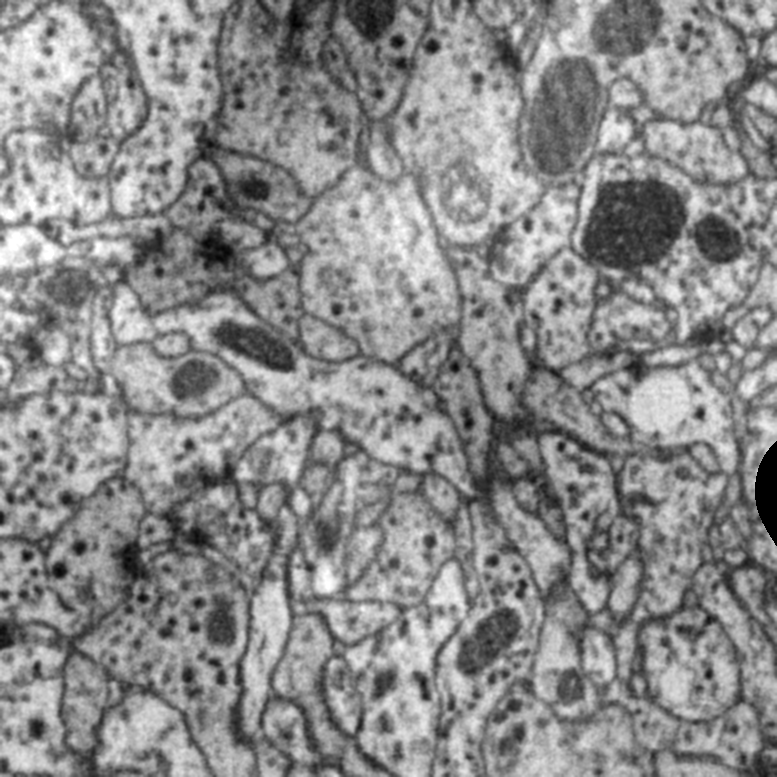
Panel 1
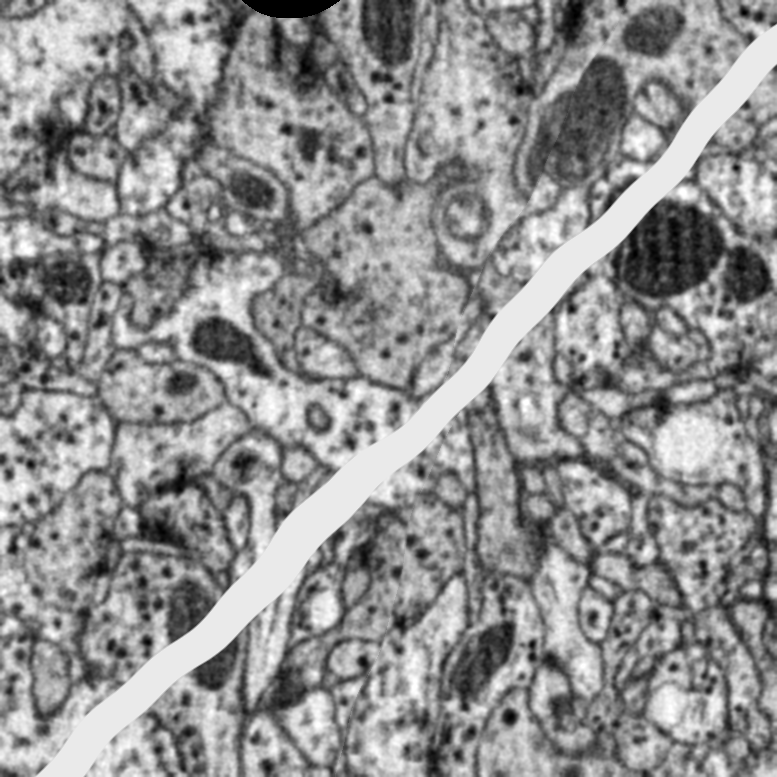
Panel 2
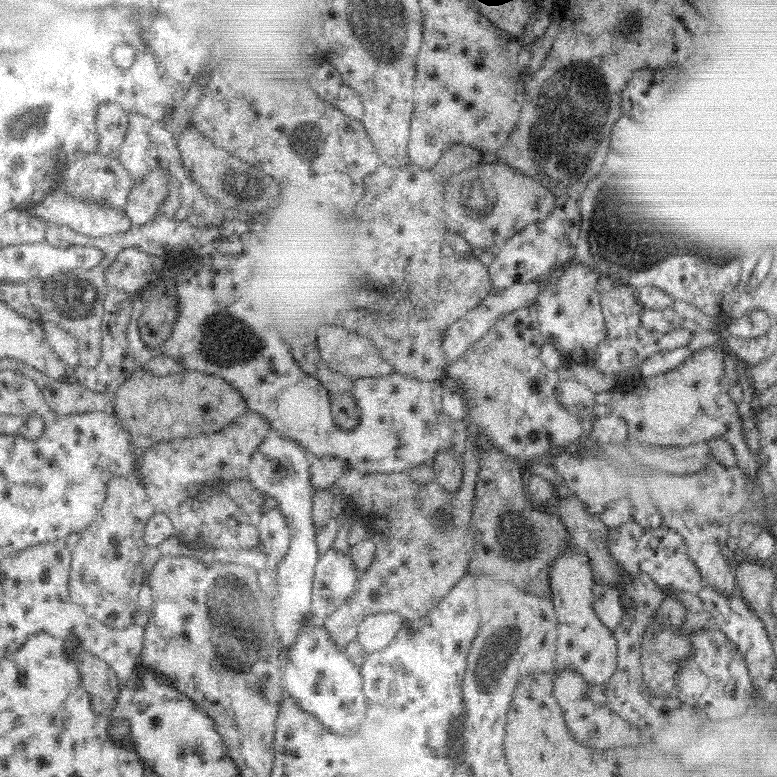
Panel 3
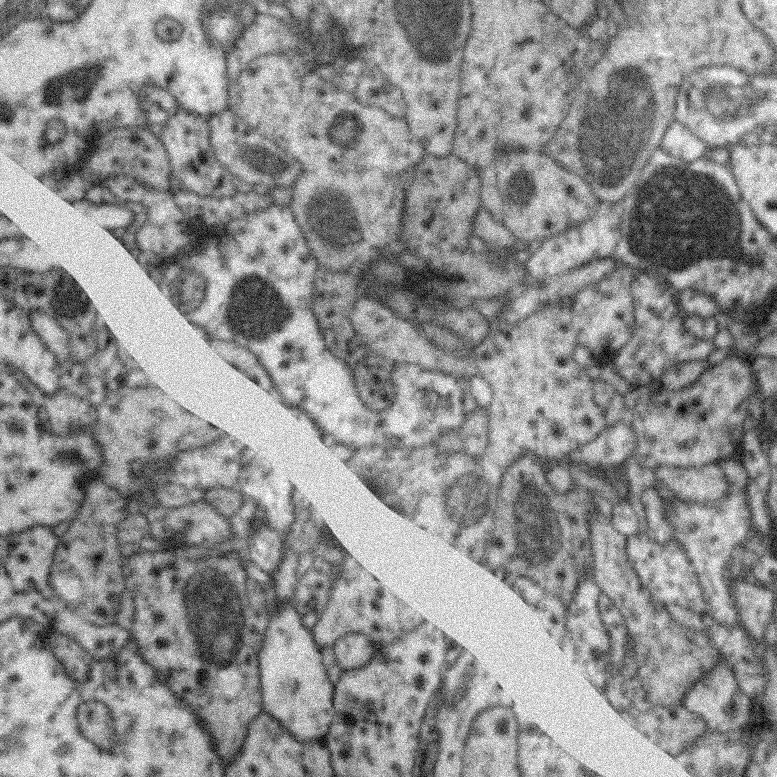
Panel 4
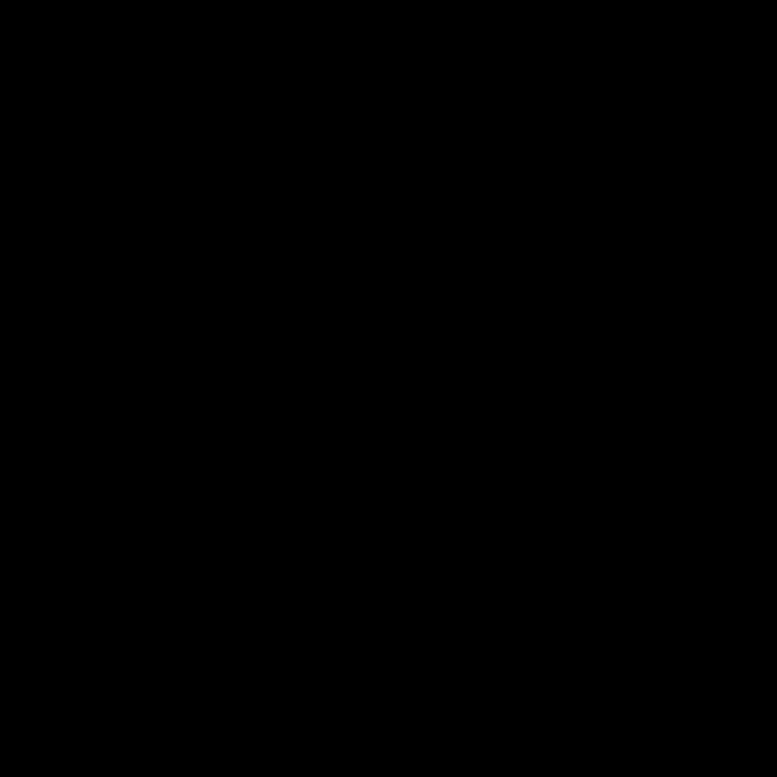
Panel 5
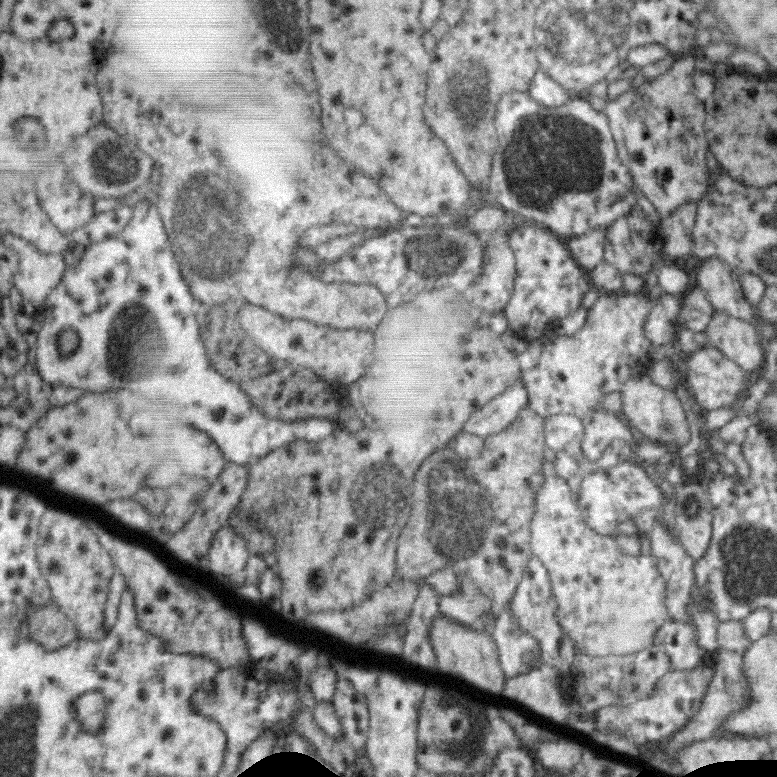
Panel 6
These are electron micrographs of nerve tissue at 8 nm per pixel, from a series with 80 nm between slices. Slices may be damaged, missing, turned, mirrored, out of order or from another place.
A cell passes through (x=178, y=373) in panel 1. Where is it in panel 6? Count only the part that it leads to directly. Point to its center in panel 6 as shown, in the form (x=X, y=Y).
(x=78, y=456)

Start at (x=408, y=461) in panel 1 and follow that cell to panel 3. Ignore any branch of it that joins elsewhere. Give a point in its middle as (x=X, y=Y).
(x=226, y=328)

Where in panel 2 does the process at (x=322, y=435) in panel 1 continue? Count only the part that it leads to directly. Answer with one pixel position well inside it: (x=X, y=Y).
(x=299, y=462)

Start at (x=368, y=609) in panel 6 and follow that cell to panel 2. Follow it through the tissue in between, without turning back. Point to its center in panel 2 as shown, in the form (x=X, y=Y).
(x=348, y=658)

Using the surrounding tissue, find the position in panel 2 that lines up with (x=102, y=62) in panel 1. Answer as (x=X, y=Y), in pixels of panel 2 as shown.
(x=113, y=54)

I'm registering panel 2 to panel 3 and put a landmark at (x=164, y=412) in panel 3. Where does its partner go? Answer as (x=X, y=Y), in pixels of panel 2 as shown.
(x=140, y=403)

